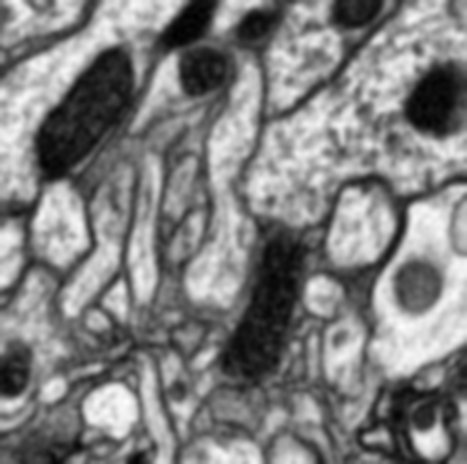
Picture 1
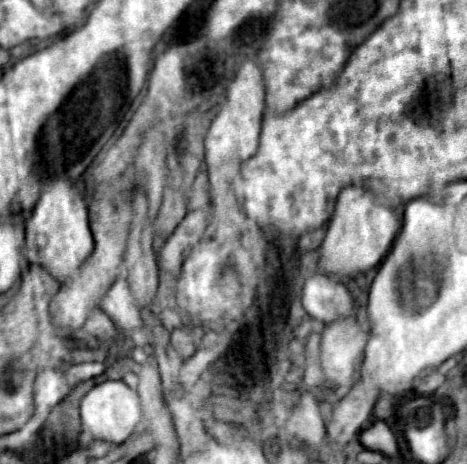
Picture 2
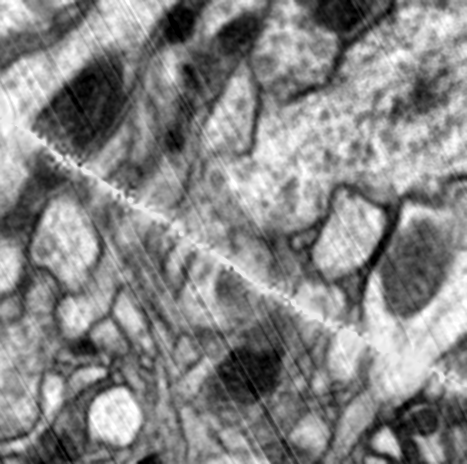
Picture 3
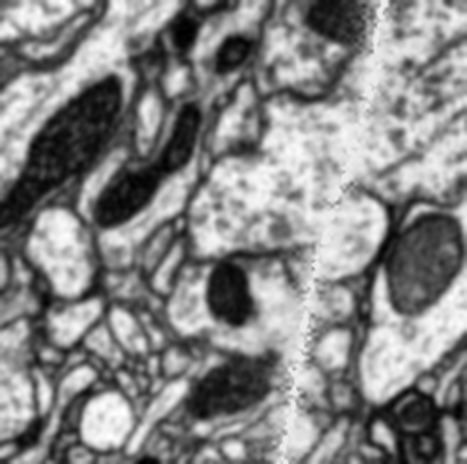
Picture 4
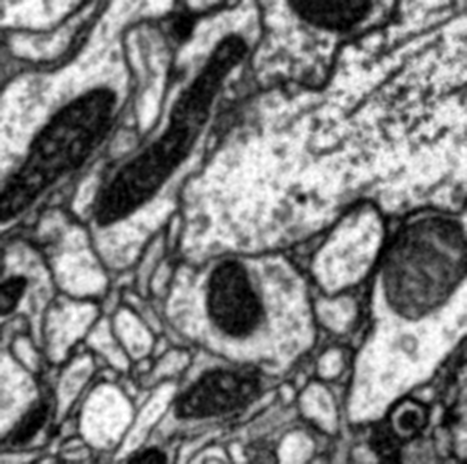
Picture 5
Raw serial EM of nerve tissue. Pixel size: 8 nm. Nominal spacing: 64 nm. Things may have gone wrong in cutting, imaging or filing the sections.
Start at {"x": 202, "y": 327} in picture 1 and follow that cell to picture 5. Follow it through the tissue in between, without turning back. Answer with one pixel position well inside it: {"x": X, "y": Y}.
{"x": 178, "y": 360}

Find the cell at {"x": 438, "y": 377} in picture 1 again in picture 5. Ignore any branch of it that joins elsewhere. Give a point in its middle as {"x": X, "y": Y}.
{"x": 426, "y": 395}

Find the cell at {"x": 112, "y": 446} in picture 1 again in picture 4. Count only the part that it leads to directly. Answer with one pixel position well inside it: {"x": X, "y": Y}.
{"x": 79, "y": 455}

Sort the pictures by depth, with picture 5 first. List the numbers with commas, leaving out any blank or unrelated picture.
5, 4, 3, 2, 1

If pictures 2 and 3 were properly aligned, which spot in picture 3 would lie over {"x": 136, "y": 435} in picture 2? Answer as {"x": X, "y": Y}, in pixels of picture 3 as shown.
{"x": 142, "y": 439}

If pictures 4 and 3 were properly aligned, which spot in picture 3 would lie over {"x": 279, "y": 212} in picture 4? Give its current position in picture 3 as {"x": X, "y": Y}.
{"x": 274, "y": 202}

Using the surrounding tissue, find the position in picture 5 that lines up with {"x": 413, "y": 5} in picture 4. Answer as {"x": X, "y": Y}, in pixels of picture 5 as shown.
{"x": 413, "y": 11}

